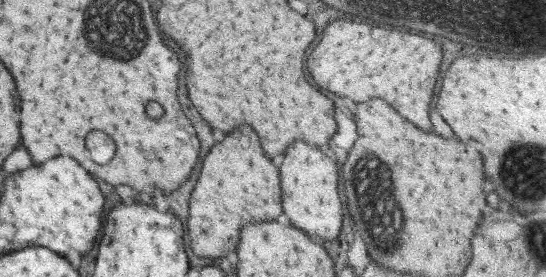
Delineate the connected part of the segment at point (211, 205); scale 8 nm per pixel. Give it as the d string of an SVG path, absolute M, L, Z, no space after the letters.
M250 127L236 129L230 137L210 149L202 163L198 183L190 195L188 239L192 251L198 257L226 257L228 253L237 251L241 225L278 219L282 215L280 197L278 169L264 155L256 133Z

